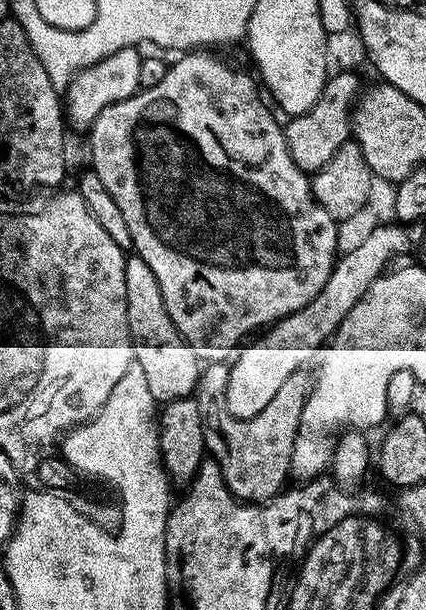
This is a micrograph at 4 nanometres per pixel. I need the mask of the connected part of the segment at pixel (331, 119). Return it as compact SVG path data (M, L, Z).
M353 70L331 73L320 100L316 100L316 104L312 104L308 112L295 114L285 123L288 152L292 152L292 160L296 160L301 170L313 172L324 168L324 164L328 164L328 160L332 160L332 156L340 152L342 145L351 141L354 103L358 101L364 86L364 82L357 76Z

